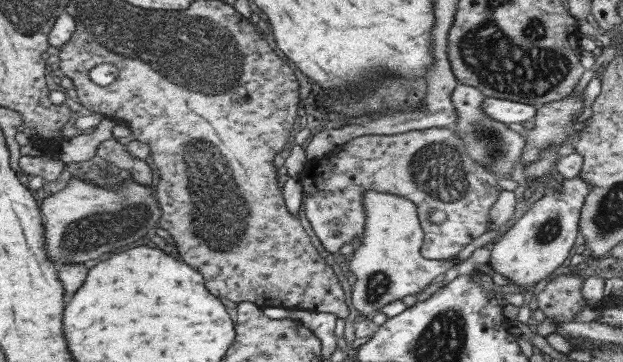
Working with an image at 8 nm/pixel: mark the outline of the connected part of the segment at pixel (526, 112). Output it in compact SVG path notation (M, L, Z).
M485 97L481 102L481 111L491 119L503 125L521 123L535 118L537 108L533 105L525 105L519 102L510 102L497 98Z

